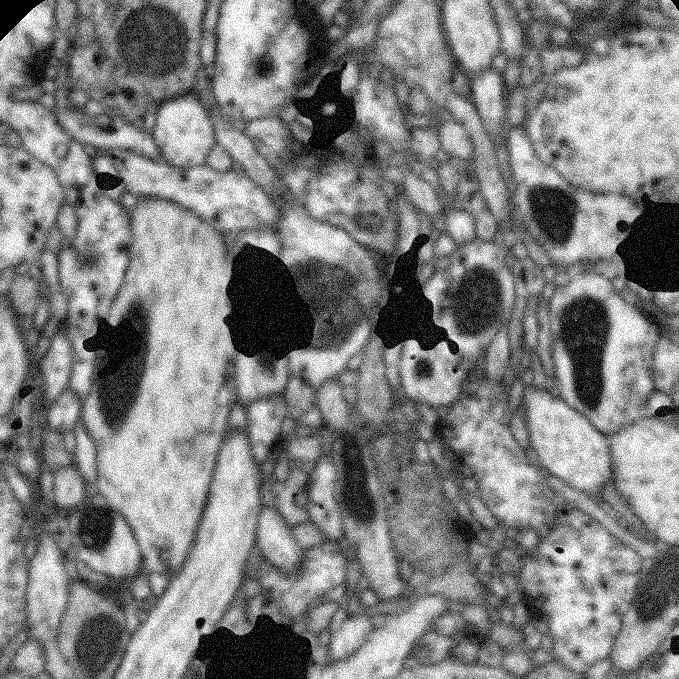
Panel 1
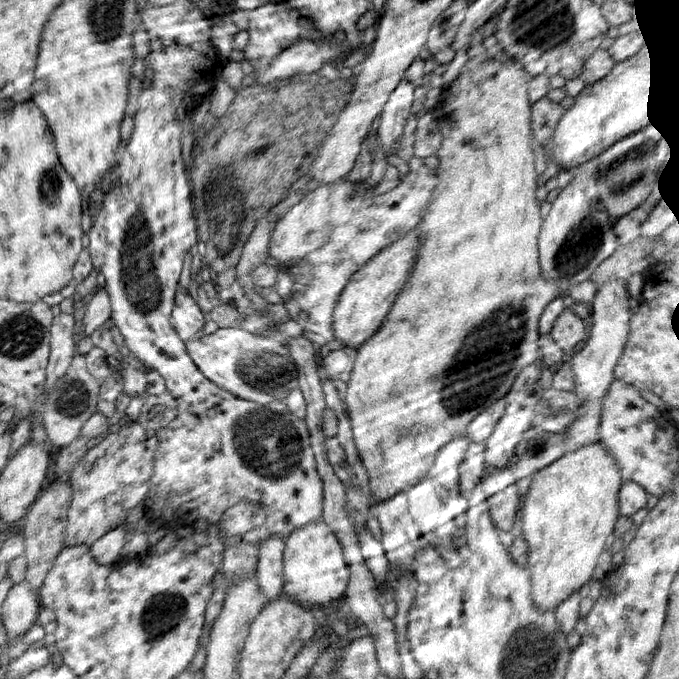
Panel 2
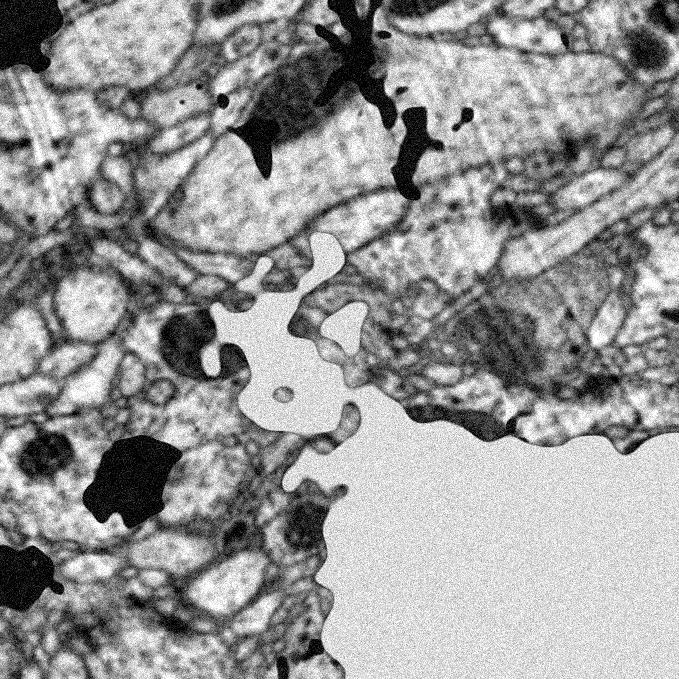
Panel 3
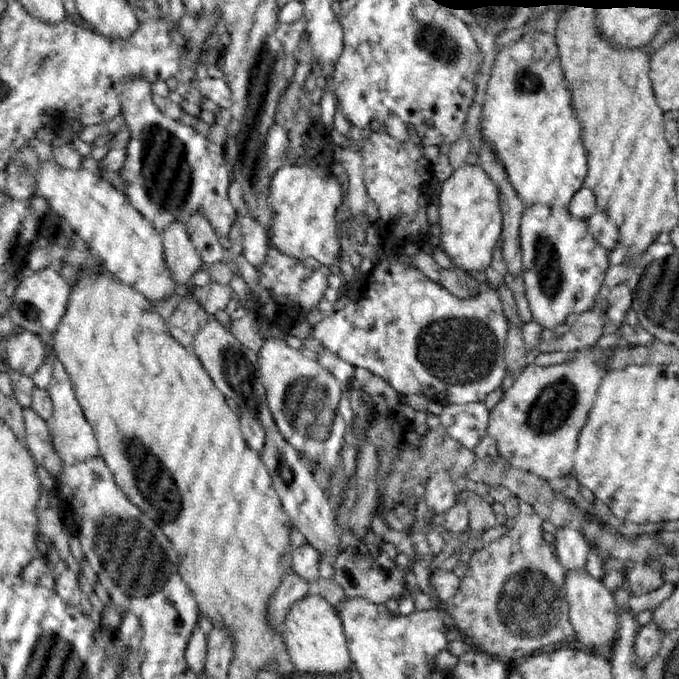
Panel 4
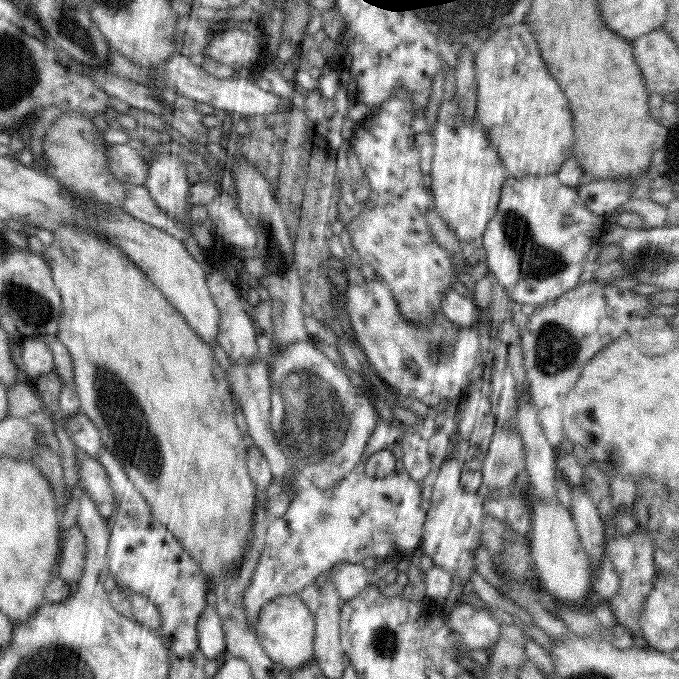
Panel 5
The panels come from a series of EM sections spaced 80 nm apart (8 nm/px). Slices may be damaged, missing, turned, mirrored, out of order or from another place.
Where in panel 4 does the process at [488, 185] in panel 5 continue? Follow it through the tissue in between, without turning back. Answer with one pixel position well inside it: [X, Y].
[469, 222]

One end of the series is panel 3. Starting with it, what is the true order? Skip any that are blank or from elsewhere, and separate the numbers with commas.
3, 2, 5, 1, 4

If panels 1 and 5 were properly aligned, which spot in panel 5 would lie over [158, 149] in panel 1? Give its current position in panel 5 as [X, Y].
[268, 638]

